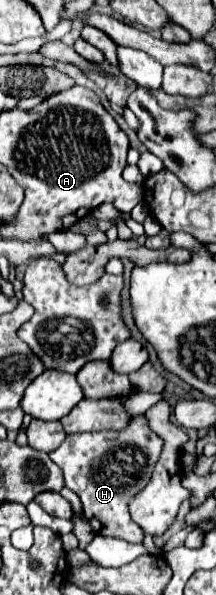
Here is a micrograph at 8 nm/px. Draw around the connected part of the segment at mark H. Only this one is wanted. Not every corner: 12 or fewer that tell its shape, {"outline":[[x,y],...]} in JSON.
{"outline":[[133,417],[125,431],[67,434],[49,453],[99,535],[129,543],[129,517],[161,455]]}

